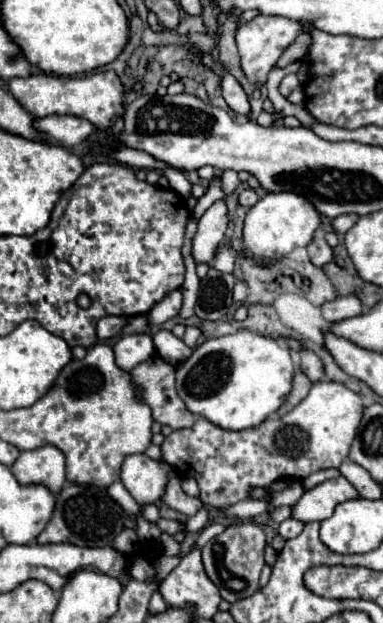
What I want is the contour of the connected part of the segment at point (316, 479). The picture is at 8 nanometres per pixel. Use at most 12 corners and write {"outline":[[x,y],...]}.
{"outline":[[323,469],[303,479],[309,491],[339,475],[337,469]]}

